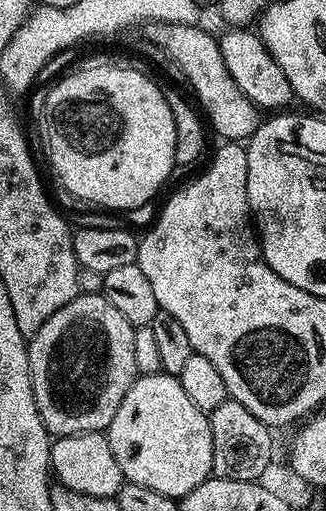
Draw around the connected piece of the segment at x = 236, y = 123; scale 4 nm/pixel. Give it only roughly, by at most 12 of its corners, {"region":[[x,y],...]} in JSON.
{"region":[[149,21],[222,140],[248,140],[262,112],[192,22]]}

